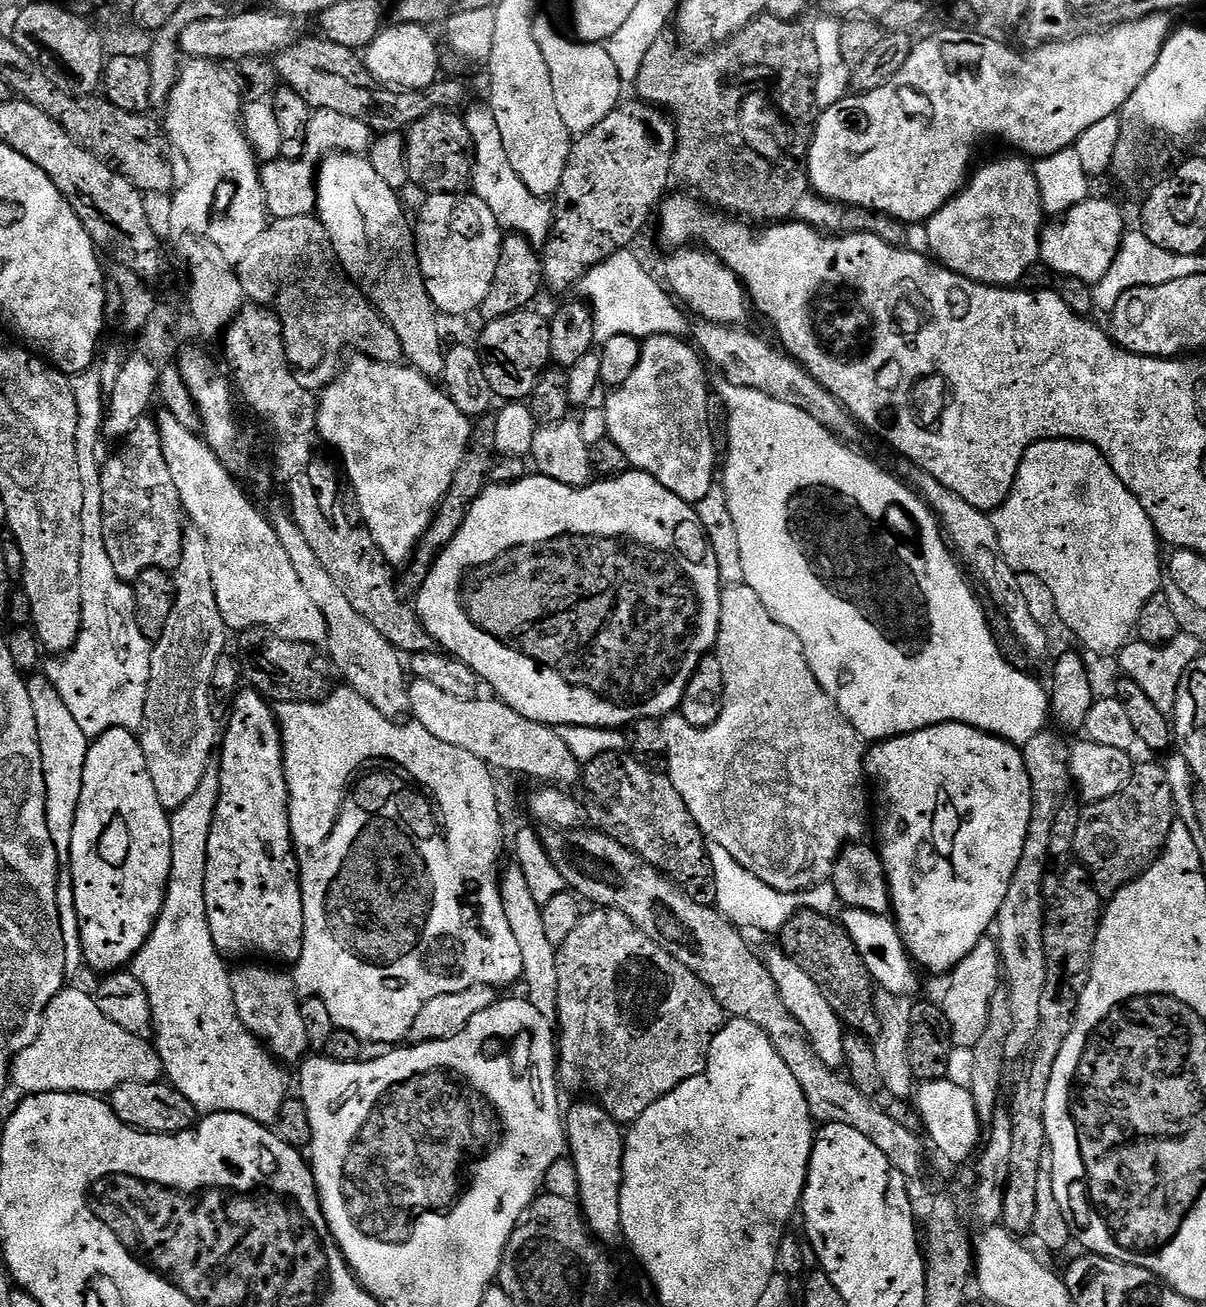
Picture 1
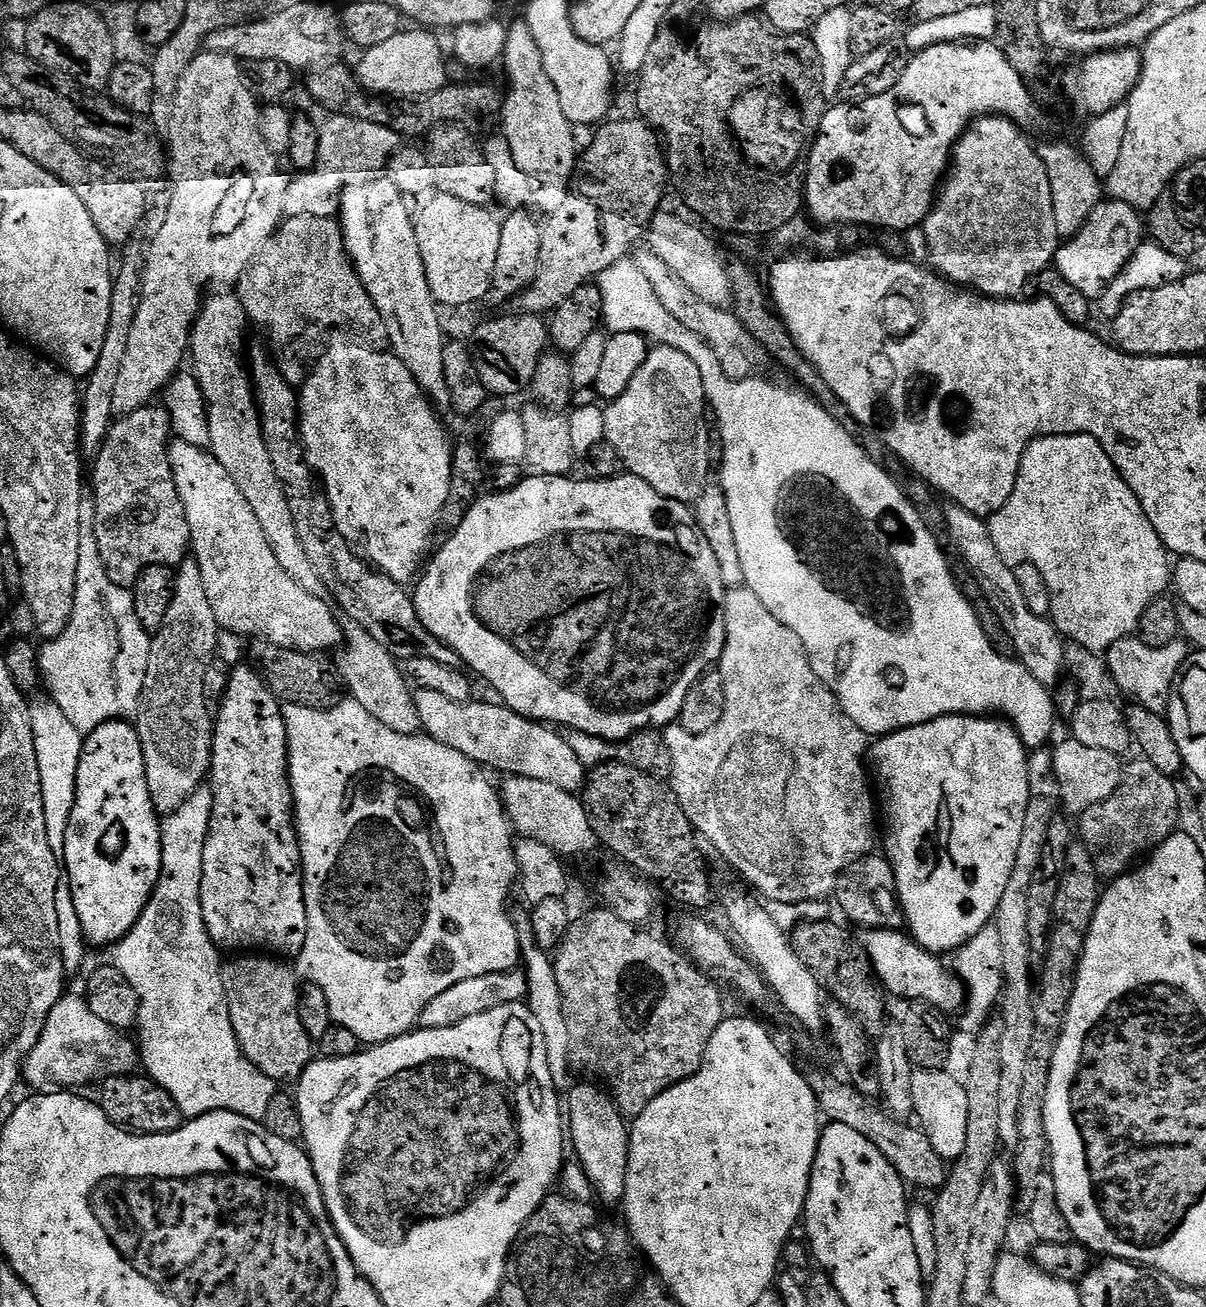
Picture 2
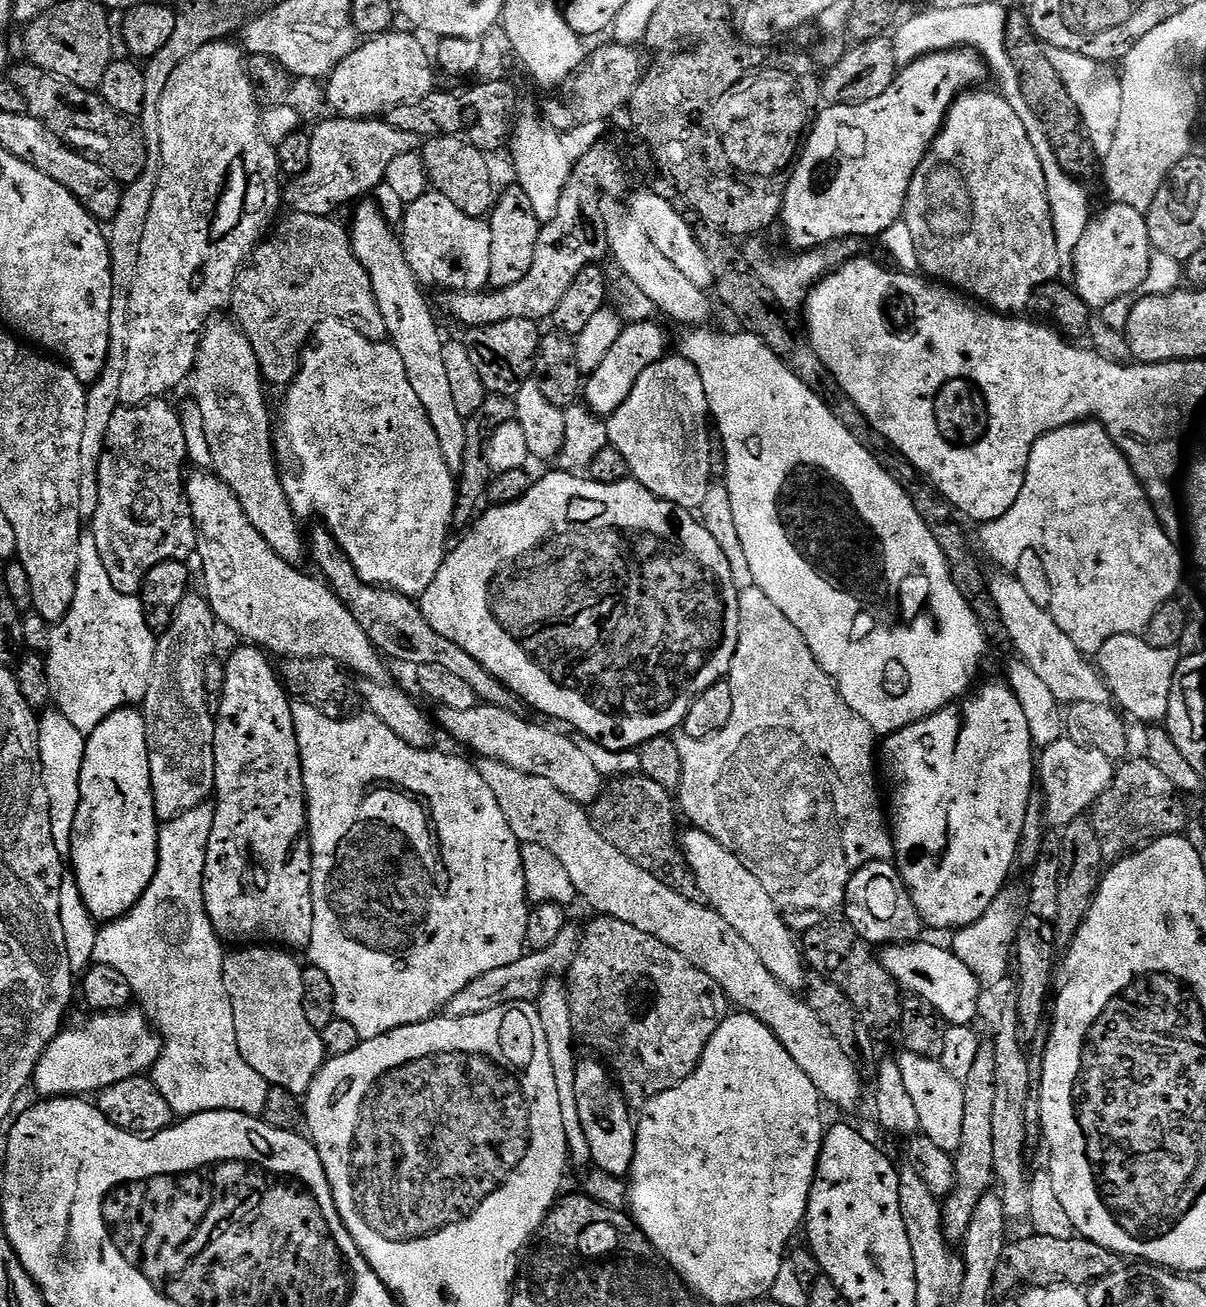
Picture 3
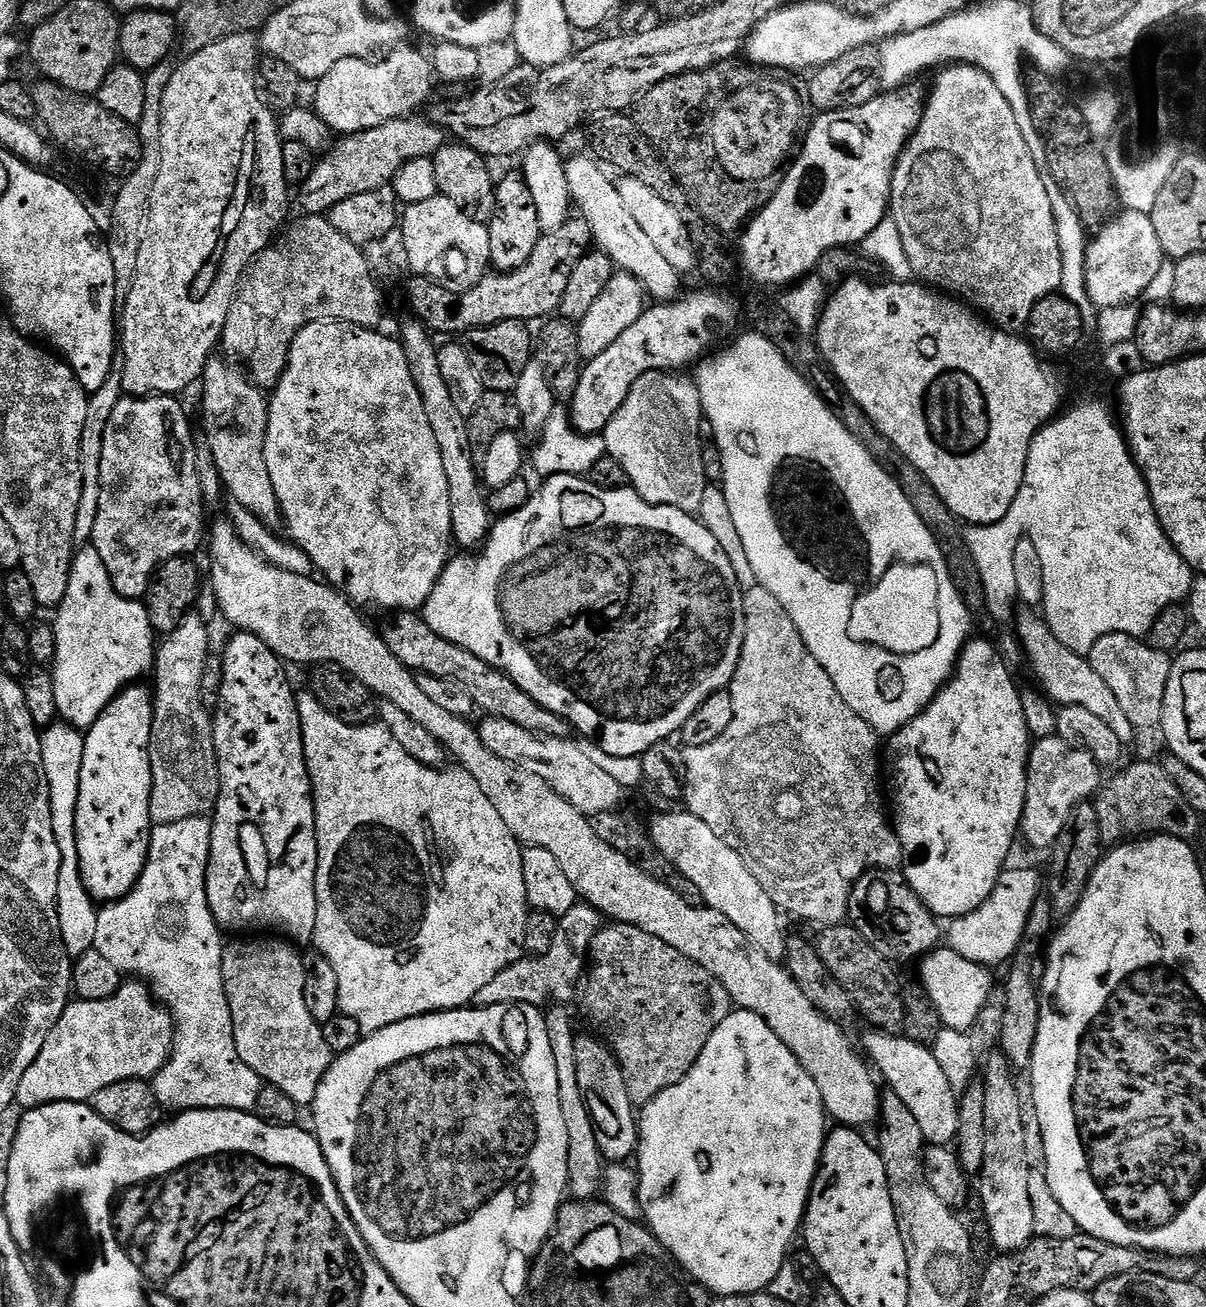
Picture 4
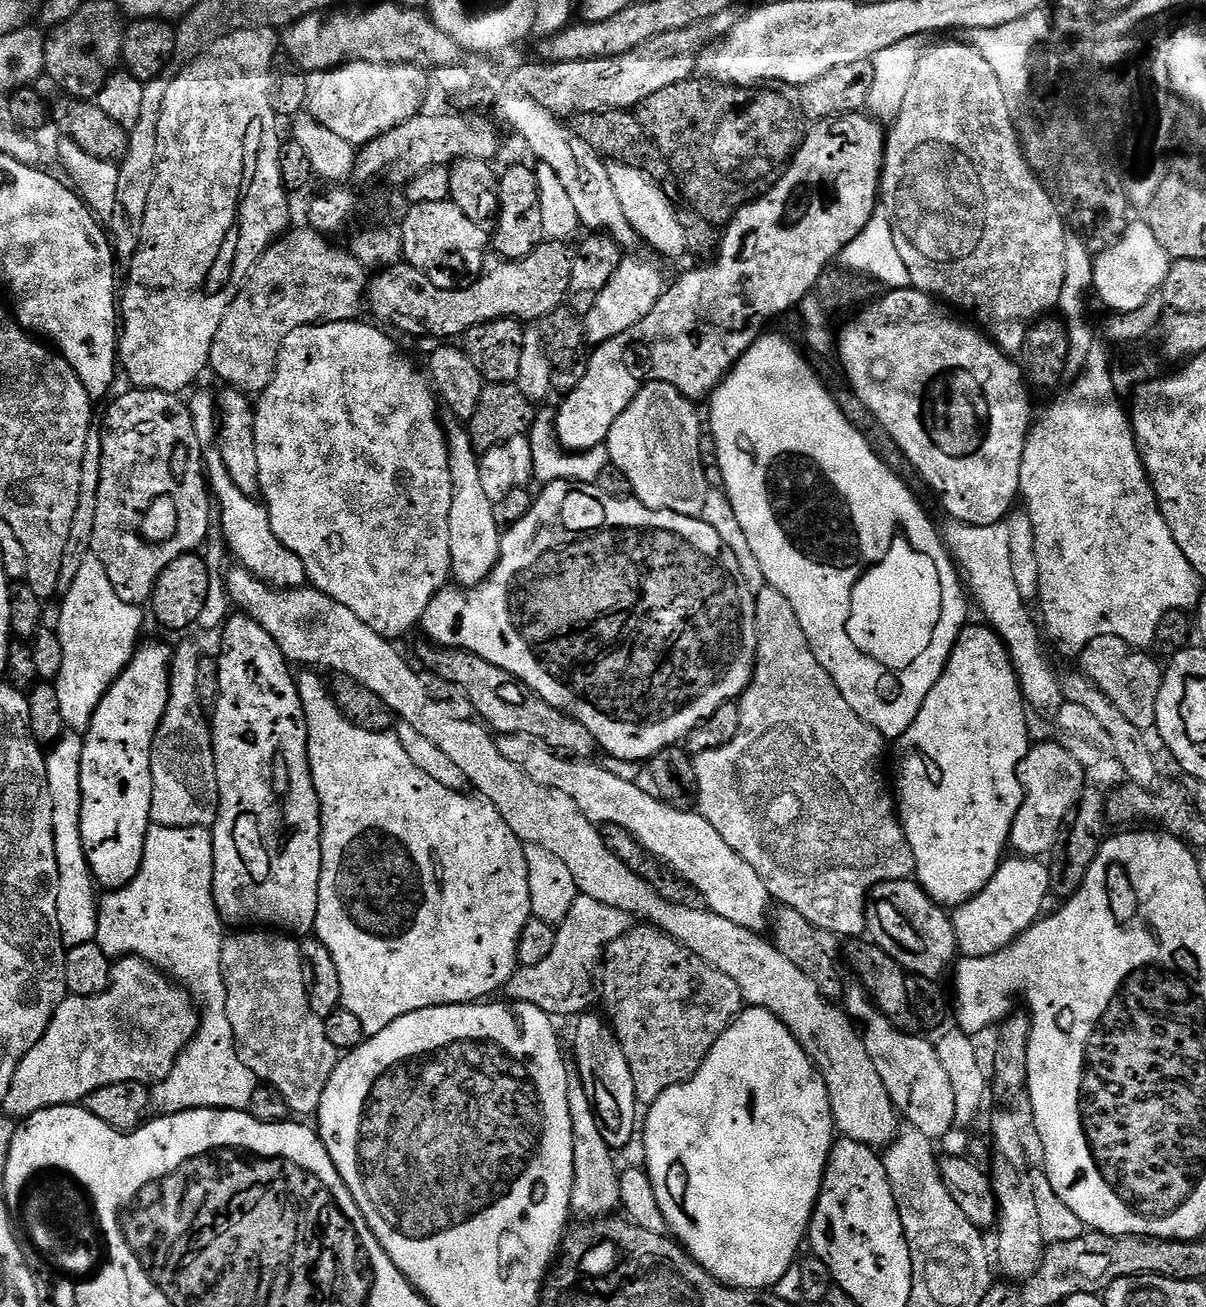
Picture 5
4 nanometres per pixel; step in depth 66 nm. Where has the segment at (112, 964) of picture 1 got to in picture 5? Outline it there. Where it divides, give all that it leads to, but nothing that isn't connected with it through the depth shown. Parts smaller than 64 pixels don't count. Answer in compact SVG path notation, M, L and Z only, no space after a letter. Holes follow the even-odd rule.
M141 643L124 672L113 682L88 731L83 733L82 746L82 814L80 833L82 846L92 871L92 879L104 890L119 890L140 872L144 861L144 843L150 827L150 802L152 801L152 739L160 725L168 701L168 667L172 664L173 649L164 644Z

